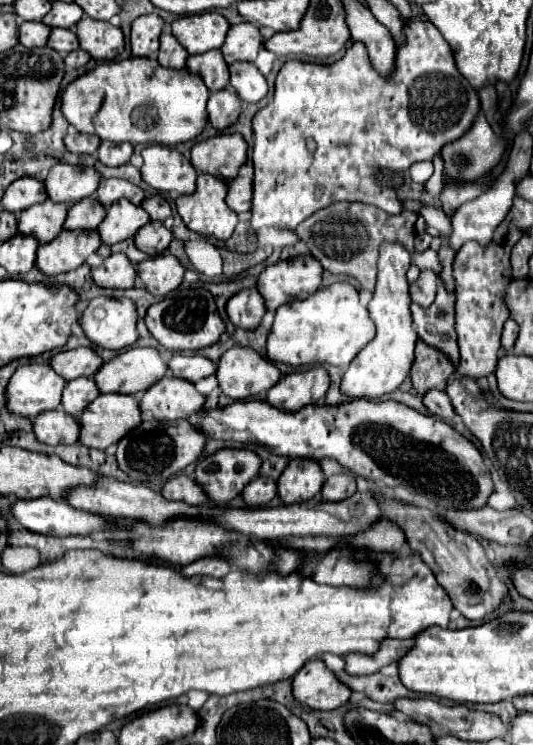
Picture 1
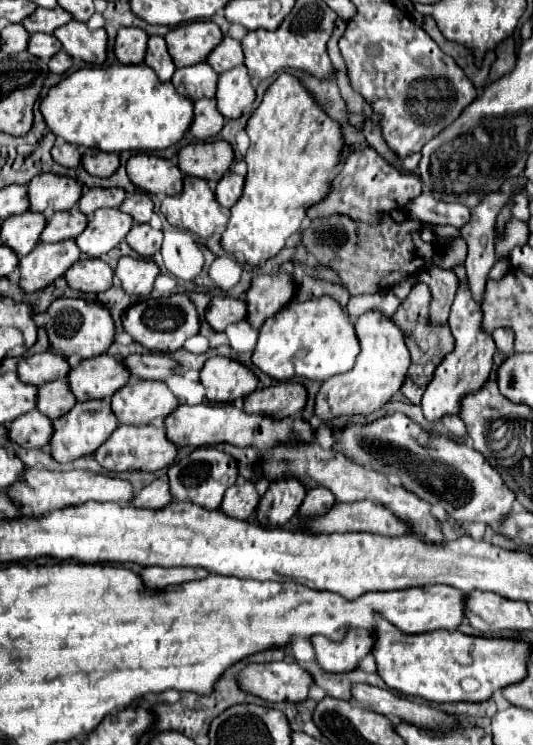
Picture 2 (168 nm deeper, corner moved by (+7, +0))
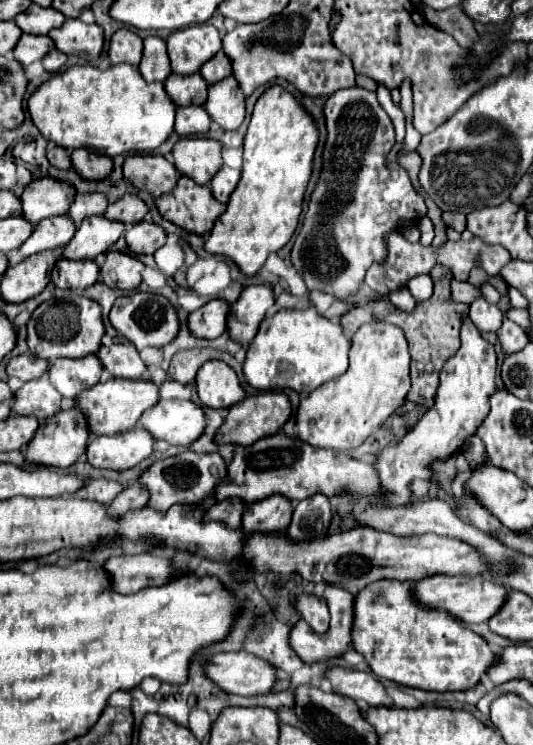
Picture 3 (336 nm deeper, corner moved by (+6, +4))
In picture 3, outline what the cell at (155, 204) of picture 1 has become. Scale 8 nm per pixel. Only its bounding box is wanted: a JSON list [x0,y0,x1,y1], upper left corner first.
[104,195,148,225]

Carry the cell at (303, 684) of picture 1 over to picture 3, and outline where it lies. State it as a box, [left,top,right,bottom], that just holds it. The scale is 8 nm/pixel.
[204,651,276,697]

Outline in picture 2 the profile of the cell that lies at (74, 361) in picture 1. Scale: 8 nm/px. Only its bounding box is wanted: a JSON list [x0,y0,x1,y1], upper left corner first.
[17,351,71,385]

